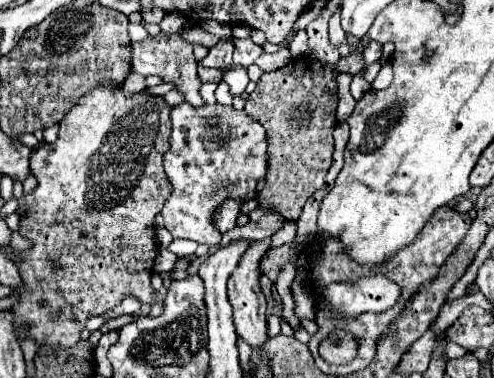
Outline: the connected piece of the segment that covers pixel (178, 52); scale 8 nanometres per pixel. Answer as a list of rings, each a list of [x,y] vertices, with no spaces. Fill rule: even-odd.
[[[159,34],[157,38],[147,38],[143,42],[133,44],[133,58],[131,58],[131,66],[133,72],[141,72],[143,76],[147,74],[157,74],[161,76],[161,80],[167,84],[175,84],[175,90],[179,90],[185,98],[185,102],[193,104],[193,106],[201,106],[205,104],[199,88],[201,88],[201,80],[197,80],[197,62],[193,58],[193,46],[187,44],[179,34]]]

